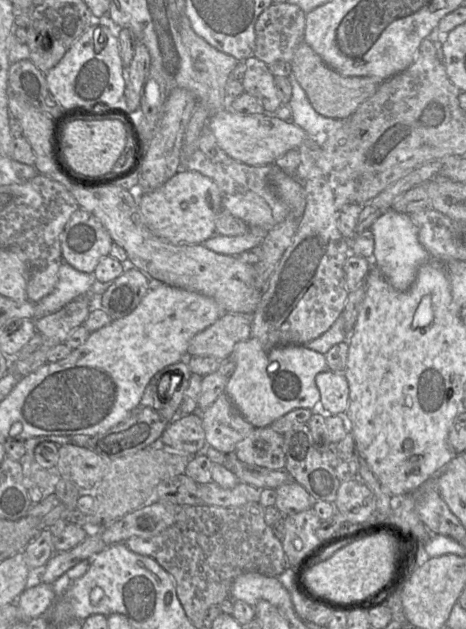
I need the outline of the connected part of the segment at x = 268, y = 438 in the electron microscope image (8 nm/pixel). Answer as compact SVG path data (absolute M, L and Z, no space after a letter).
M271 427L253 429L236 444L234 453L248 465L285 470L284 436Z

